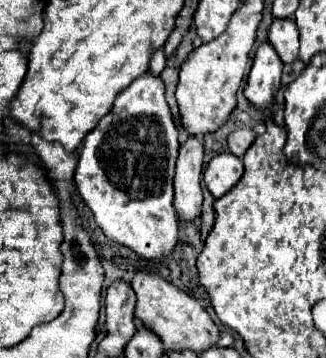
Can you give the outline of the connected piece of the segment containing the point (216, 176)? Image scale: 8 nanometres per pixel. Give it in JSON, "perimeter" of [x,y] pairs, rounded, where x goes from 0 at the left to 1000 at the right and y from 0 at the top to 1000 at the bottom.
{"perimeter":[[[684,425],[660,436],[623,480],[629,520],[660,553],[678,553],[684,542],[696,542],[733,508],[739,492],[745,492],[745,458],[709,425]]]}

